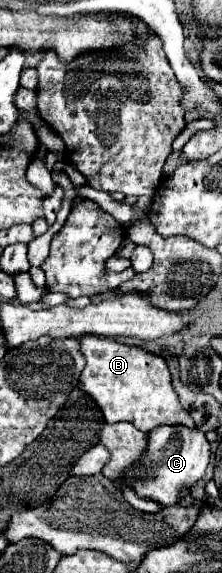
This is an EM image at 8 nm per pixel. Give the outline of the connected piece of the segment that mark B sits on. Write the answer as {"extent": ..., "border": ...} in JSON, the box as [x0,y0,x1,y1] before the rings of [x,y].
{"extent":[80,334,194,432],"border":[[[94,334],[80,338],[80,352],[86,360],[80,376],[80,390],[98,404],[108,424],[126,420],[142,432],[150,432],[160,424],[194,426],[194,420],[178,402],[170,384],[170,370],[160,354]]]}

